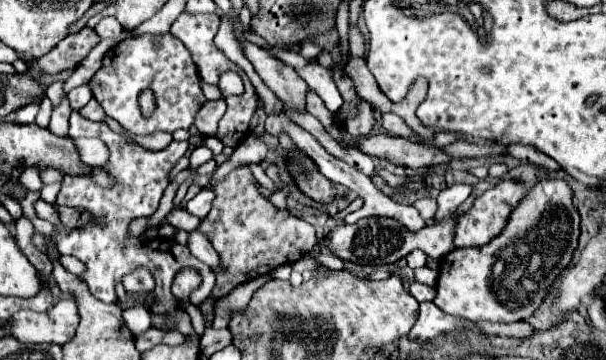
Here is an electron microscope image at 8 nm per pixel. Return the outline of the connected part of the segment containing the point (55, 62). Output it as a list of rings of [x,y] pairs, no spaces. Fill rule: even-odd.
[[[83,27],[81,31],[67,35],[53,51],[43,55],[41,59],[29,61],[29,65],[39,67],[45,73],[59,73],[63,69],[77,67],[97,43],[99,43],[97,33],[89,27]]]

